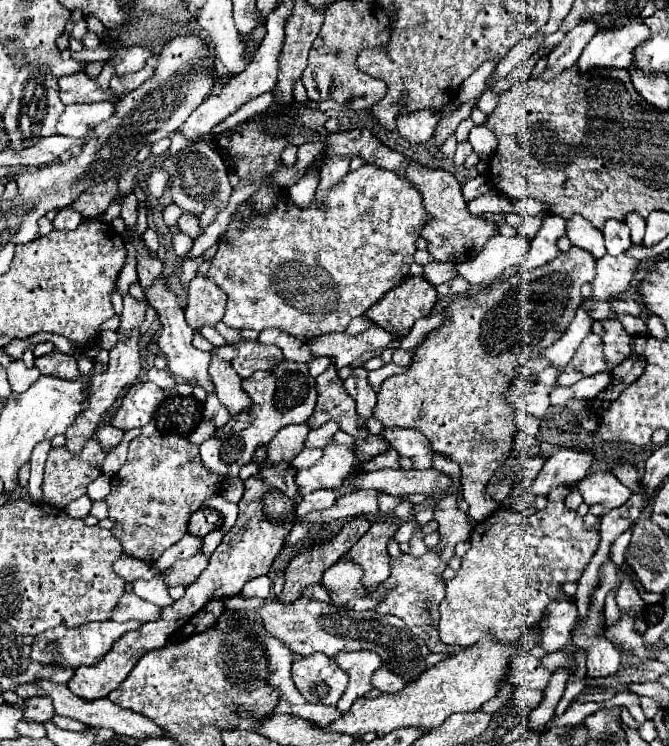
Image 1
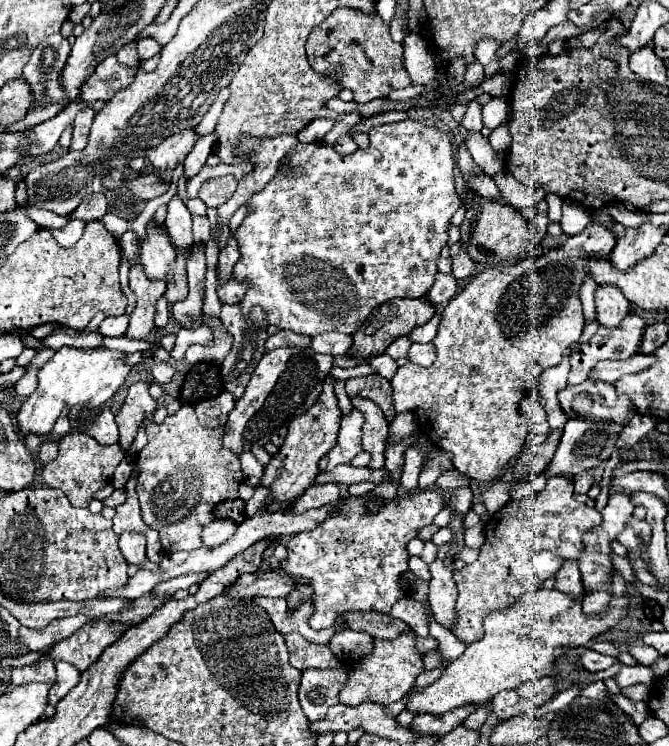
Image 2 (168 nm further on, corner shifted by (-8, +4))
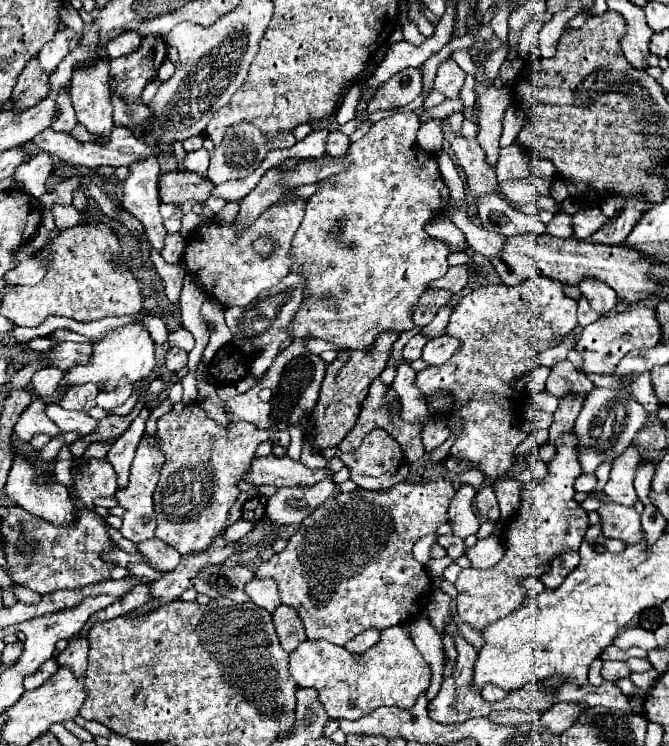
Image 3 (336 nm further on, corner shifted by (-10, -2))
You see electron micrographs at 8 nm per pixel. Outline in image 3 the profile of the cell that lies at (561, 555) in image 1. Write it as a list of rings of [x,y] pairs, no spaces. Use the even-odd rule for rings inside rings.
[[[570,431],[556,441],[556,455],[548,461],[548,475],[544,479],[524,483],[520,509],[508,519],[500,535],[506,549],[502,561],[486,571],[462,569],[458,581],[454,583],[458,589],[458,615],[474,629],[482,631],[486,625],[522,607],[526,597],[526,589],[518,585],[522,577],[546,573],[550,559],[562,551],[578,551],[588,529],[588,513],[574,501],[574,481],[580,475],[582,467],[578,461],[578,439],[574,437],[574,431]]]

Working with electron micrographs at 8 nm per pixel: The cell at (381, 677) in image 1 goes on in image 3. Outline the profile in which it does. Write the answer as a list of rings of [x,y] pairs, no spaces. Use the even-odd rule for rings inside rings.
[[[406,625],[382,631],[382,639],[366,653],[348,653],[328,641],[304,641],[290,653],[290,675],[298,687],[318,691],[324,711],[332,719],[360,719],[378,707],[410,709],[428,691],[432,669],[410,639]]]

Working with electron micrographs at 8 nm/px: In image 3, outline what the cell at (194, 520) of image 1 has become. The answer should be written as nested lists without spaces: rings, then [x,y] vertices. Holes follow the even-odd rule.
[[[256,495],[256,497],[248,499],[244,503],[244,509],[242,509],[242,519],[258,523],[264,517],[264,511],[266,511],[264,505],[266,505],[266,497],[264,495]]]

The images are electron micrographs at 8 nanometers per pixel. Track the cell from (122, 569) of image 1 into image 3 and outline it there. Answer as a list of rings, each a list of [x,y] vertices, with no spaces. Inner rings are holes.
[[[144,435],[138,443],[138,449],[136,449],[136,457],[132,461],[132,467],[130,467],[130,483],[126,489],[118,489],[116,491],[116,499],[118,499],[118,505],[126,509],[124,517],[122,517],[122,529],[120,533],[130,539],[132,543],[140,543],[140,541],[146,541],[146,539],[152,539],[154,537],[154,529],[156,529],[156,517],[154,517],[154,501],[152,501],[152,495],[154,495],[154,489],[156,489],[156,483],[158,483],[158,467],[162,467],[162,463],[166,461],[162,449],[160,449],[160,437],[158,435]]]

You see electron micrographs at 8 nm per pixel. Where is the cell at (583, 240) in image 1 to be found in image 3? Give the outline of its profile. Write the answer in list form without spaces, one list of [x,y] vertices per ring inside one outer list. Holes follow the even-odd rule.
[[[556,213],[554,219],[546,225],[546,235],[550,237],[560,237],[560,239],[568,239],[572,237],[572,217],[566,213]]]

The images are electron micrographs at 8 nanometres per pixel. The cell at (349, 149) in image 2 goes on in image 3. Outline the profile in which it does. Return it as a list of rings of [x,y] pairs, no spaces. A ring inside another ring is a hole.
[[[332,131],[330,137],[326,139],[326,153],[332,157],[344,157],[348,153],[350,139],[342,131]]]

